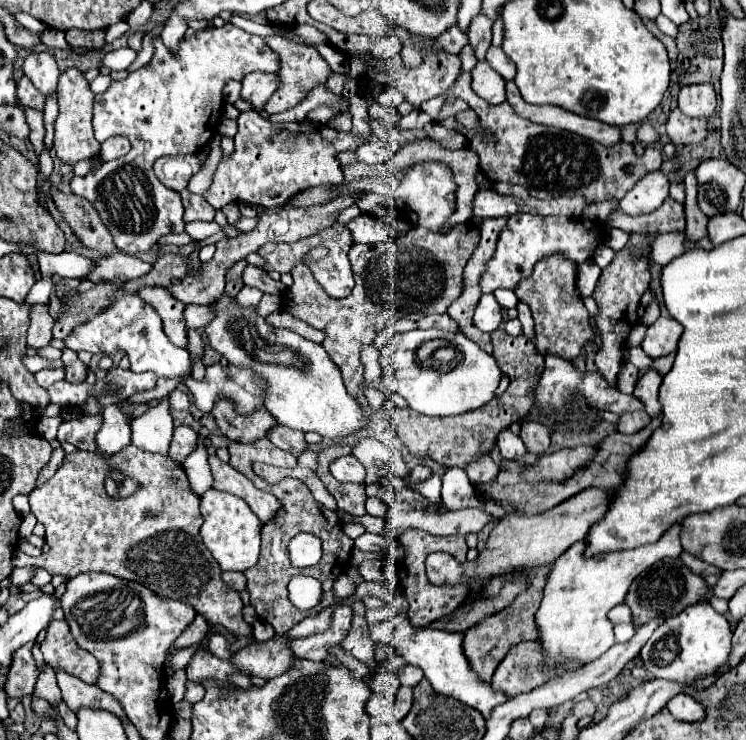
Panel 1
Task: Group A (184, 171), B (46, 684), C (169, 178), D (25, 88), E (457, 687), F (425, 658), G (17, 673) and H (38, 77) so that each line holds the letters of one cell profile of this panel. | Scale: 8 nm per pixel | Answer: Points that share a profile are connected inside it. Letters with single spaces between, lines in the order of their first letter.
A C
B
D
E F
G
H

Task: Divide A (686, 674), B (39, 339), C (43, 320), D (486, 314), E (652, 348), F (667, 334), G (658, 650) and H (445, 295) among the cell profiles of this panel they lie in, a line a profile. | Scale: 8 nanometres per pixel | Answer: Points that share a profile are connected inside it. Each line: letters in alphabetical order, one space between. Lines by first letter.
A G
B C
D
E F
H

